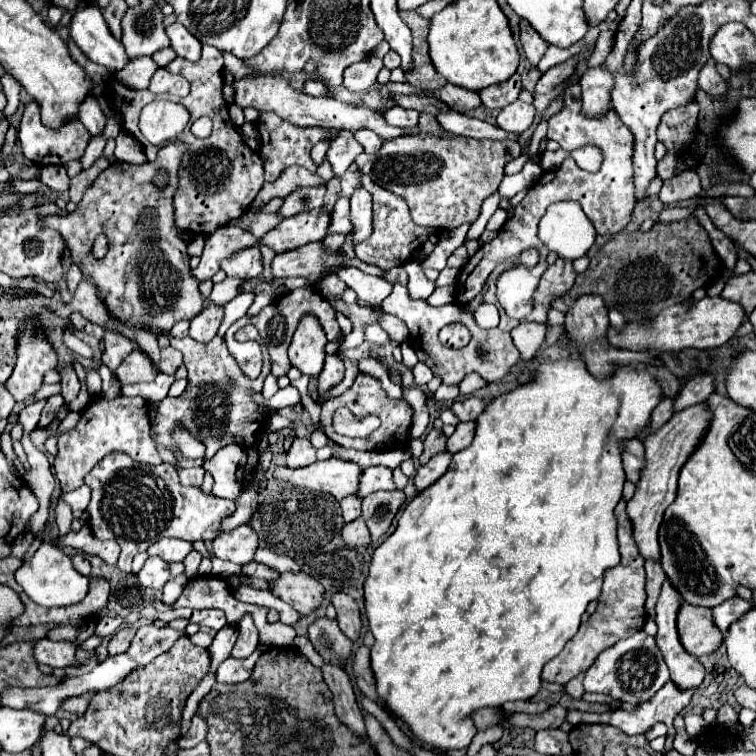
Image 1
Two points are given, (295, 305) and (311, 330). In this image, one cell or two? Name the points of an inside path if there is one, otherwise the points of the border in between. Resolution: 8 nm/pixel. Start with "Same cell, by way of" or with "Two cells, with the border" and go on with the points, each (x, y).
Two cells, with the border (292, 366), (288, 356), (288, 348), (303, 317), (307, 315), (316, 317), (316, 320), (319, 320), (325, 331), (328, 342)

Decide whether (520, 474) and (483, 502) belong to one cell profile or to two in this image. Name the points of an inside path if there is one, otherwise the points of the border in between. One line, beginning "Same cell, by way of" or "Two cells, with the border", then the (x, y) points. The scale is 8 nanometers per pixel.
Same cell, by way of (501, 488)

